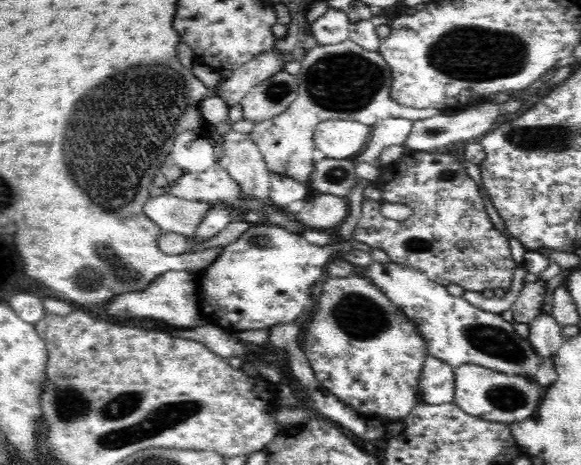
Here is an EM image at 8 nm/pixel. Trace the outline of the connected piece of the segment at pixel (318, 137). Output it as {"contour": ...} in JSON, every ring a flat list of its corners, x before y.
{"contour":[[329,119,316,126,313,140,328,158,354,158,369,144,372,130,358,121]]}

